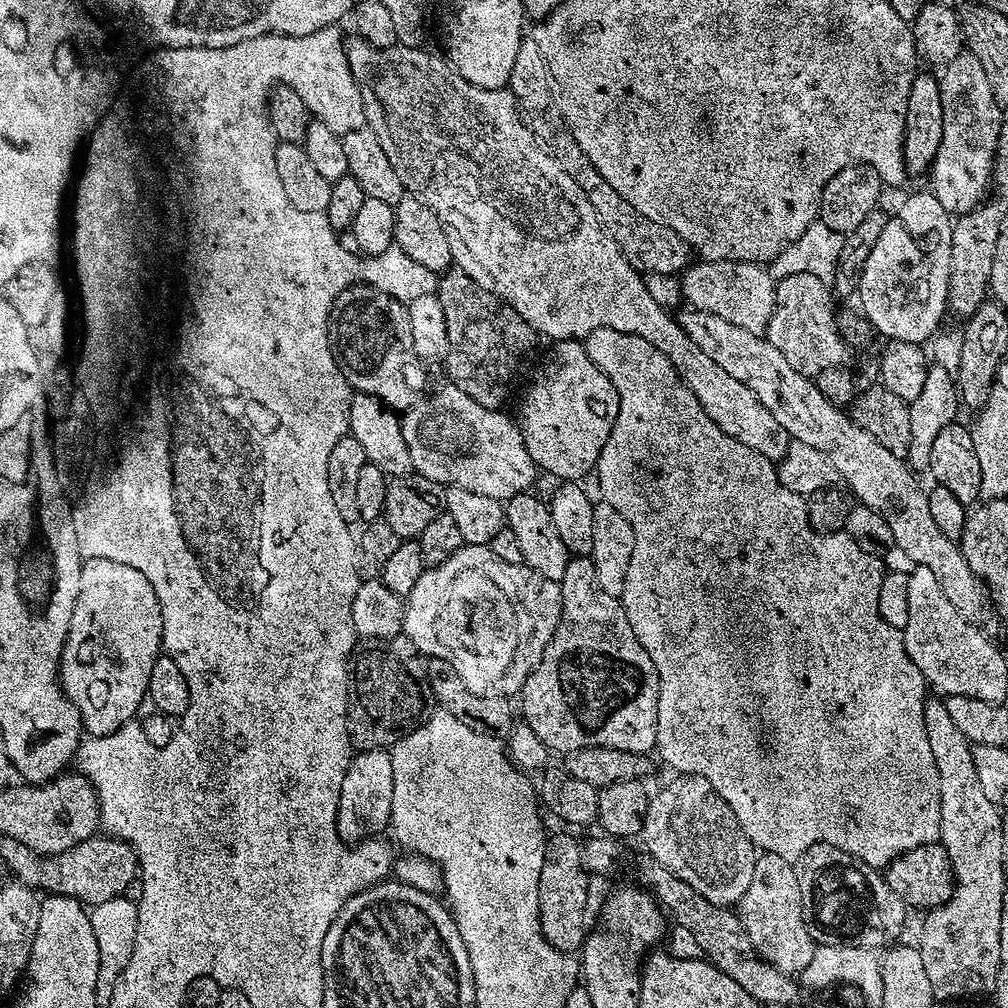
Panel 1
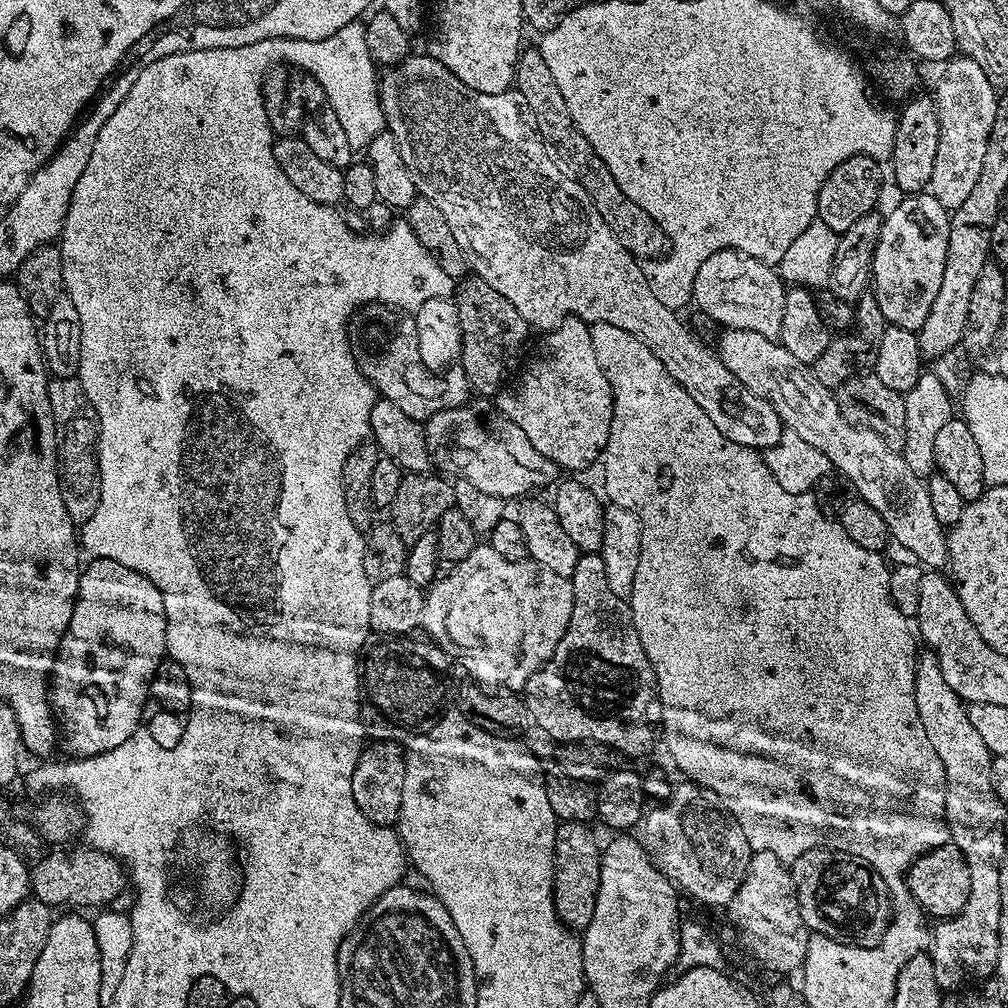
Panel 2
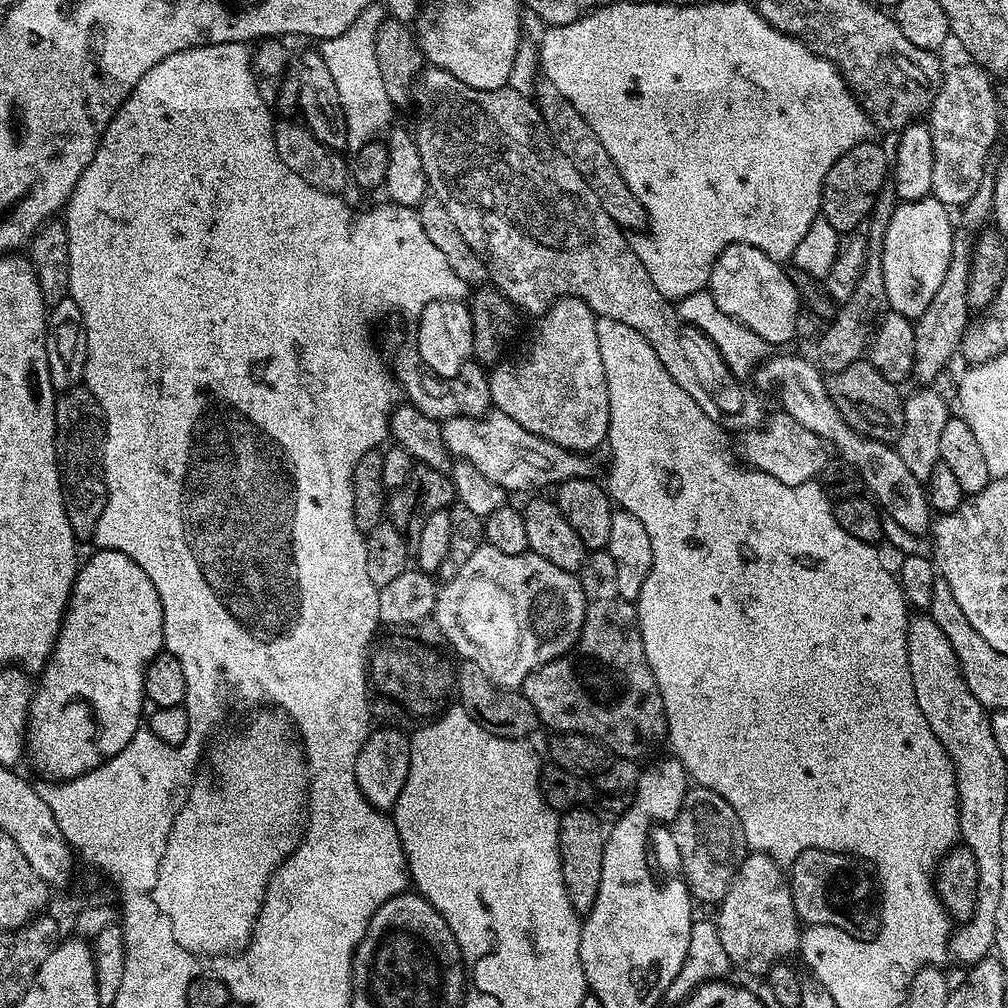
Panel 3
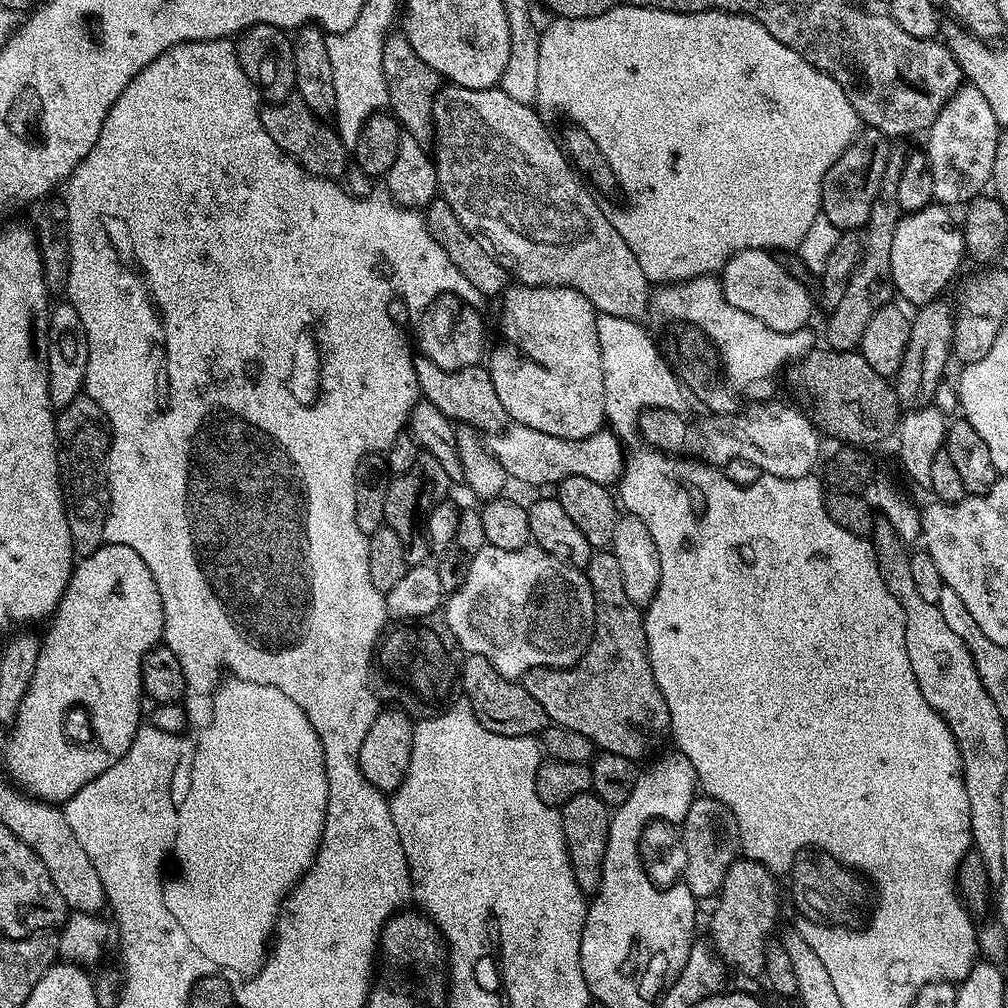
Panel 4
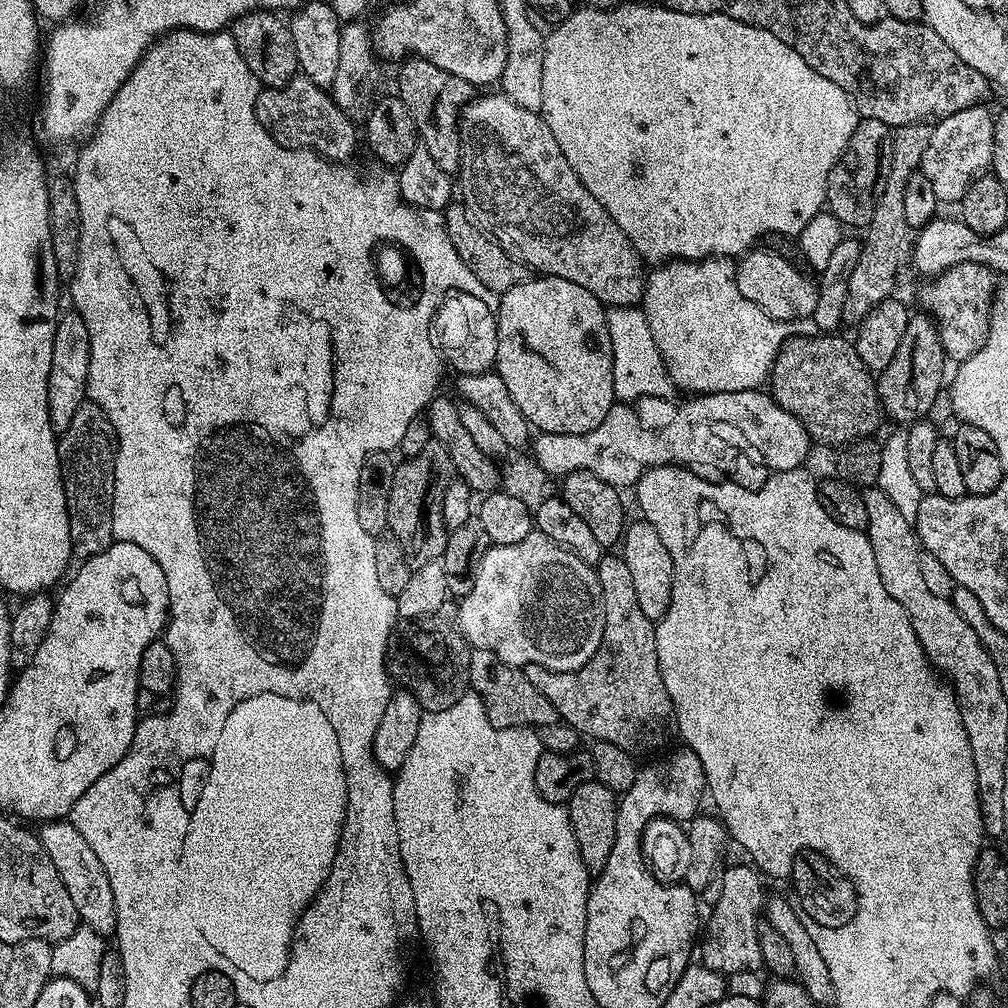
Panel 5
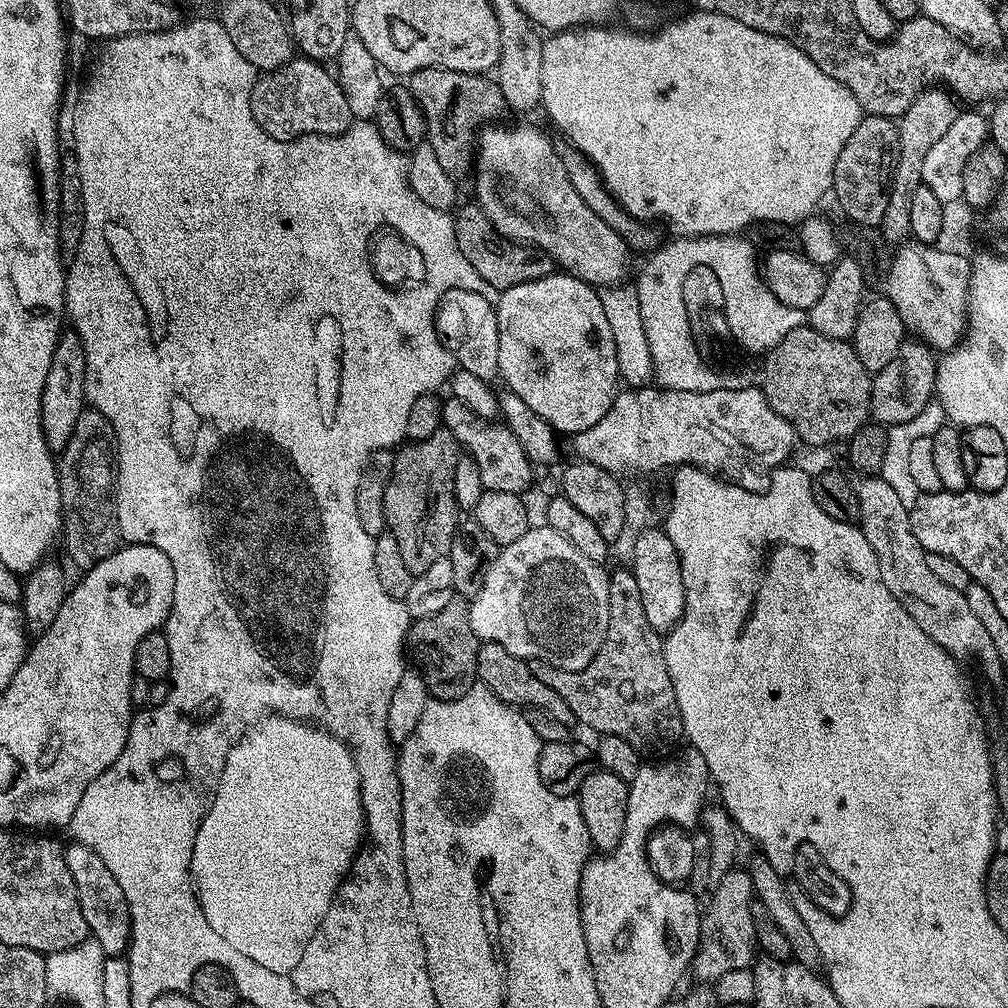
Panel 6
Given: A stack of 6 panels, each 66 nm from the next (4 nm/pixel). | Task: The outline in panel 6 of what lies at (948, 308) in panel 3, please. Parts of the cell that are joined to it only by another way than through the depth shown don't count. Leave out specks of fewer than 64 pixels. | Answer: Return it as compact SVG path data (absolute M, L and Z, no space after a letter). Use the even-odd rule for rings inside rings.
M906 342L894 354L888 365L872 377L871 419L881 426L910 422L910 418L922 414L936 394L936 365L938 356L923 342Z

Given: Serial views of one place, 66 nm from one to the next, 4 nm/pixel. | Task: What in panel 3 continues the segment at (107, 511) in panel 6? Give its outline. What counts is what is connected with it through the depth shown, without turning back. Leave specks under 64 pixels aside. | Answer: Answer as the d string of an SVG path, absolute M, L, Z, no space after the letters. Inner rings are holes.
M87 386L67 388L56 401L56 462L60 466L60 488L64 491L66 518L70 518L77 541L95 537L98 518L106 506L108 484L104 480L104 412Z

